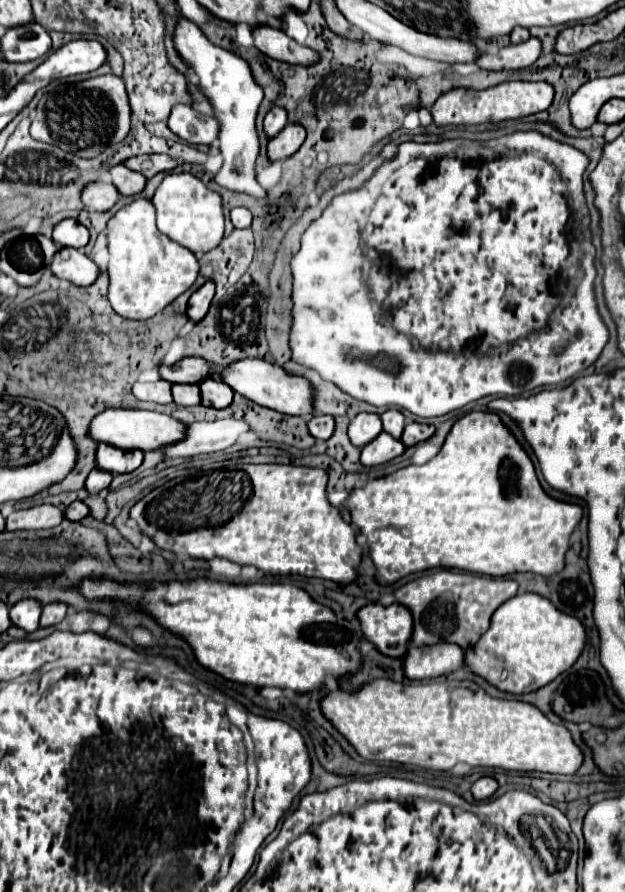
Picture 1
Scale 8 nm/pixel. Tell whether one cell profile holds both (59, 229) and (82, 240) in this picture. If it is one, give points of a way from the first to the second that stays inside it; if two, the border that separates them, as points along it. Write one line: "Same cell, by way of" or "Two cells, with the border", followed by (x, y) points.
Same cell, by way of (71, 238)

